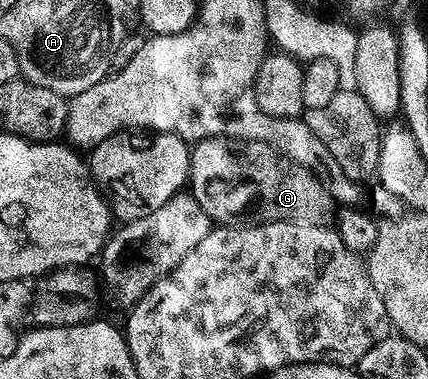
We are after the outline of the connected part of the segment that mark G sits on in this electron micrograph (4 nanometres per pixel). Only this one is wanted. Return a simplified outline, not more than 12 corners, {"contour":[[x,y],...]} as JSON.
{"contour":[[264,142],[191,145],[187,187],[220,226],[328,226],[336,201]]}

